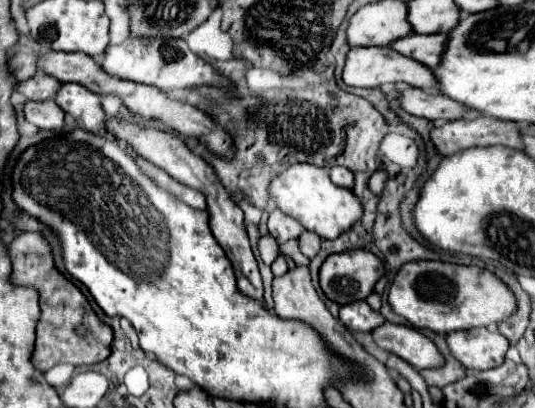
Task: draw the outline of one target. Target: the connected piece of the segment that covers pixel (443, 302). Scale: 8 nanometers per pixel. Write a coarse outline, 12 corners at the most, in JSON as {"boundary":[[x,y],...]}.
{"boundary":[[411,261],[389,305],[417,329],[451,333],[517,311],[497,275]]}

